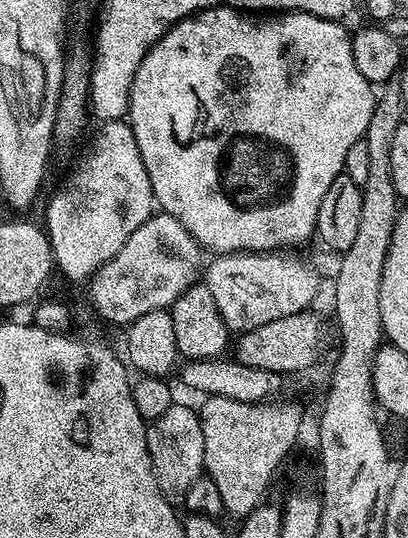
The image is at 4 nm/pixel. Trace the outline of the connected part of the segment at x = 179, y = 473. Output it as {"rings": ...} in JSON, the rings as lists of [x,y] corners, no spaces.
{"rings":[[[176,401],[170,409],[166,409],[166,413],[162,413],[162,417],[151,420],[147,429],[154,477],[169,500],[179,500],[190,489],[190,485],[194,485],[194,481],[198,481],[205,474],[200,416],[193,408],[191,411],[190,408],[183,407],[180,401]]]}

